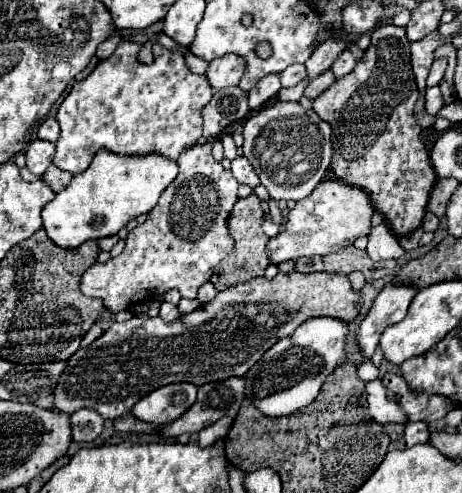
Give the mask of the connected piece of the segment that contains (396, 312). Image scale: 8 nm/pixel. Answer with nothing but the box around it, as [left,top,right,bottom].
[357,284,417,358]

